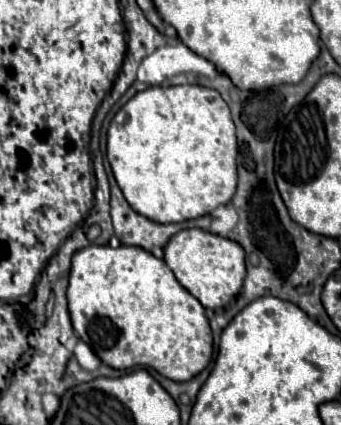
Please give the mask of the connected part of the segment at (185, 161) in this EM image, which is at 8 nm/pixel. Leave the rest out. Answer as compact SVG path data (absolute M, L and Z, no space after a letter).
M201 85L147 87L135 93L111 119L107 131L107 159L111 163L117 185L127 203L155 223L179 223L211 213L217 205L225 205L237 187L239 155L235 125L227 103L217 89Z

